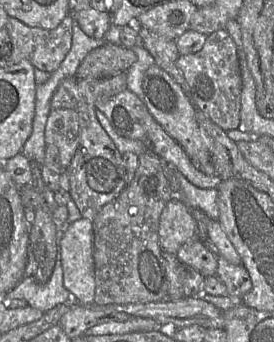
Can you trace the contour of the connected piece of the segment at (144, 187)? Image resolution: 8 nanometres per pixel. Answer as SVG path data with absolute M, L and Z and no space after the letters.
M148 148L138 156L139 165L124 190L98 212L93 226L93 258L95 265L94 304L135 304L168 300L168 280L163 251L159 245L159 223L163 209L173 198L166 177L166 164Z

